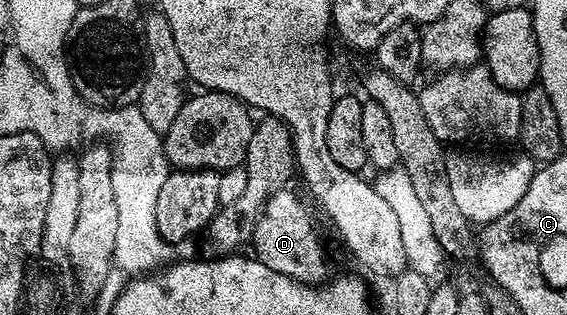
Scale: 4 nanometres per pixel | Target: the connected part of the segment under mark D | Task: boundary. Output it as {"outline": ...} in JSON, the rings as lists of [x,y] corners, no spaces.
{"outline":[[[281,188],[271,191],[266,197],[262,215],[254,227],[253,255],[261,264],[268,266],[268,270],[276,270],[300,284],[313,285],[315,282],[325,281],[328,276],[326,256],[322,253],[322,244],[318,241],[317,234],[314,233],[314,224],[302,206],[301,198],[296,193]]]}

